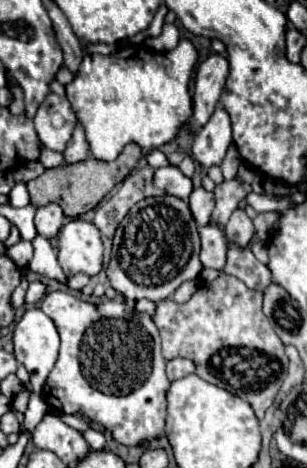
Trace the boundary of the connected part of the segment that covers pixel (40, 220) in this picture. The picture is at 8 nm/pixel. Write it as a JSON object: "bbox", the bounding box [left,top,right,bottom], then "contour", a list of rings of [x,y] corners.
{"bbox":[35,204,65,240],"contour":[[[47,204],[47,206],[37,208],[35,228],[37,228],[39,236],[51,240],[53,236],[57,236],[57,232],[61,230],[63,224],[65,224],[65,214],[59,204]]]}

